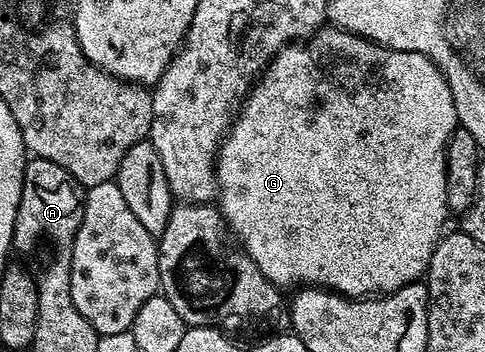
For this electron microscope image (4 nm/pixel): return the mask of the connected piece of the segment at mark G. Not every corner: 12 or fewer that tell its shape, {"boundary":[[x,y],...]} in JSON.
{"boundary":[[288,43],[215,156],[270,283],[420,282],[457,109],[421,53]]}

